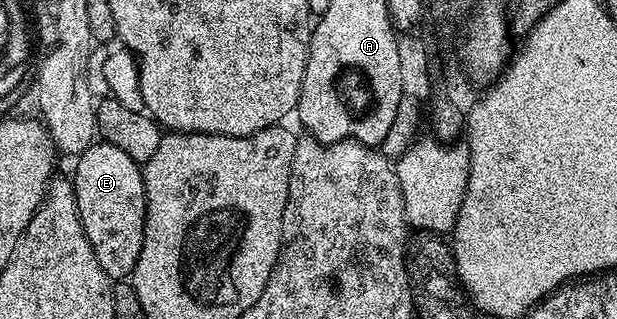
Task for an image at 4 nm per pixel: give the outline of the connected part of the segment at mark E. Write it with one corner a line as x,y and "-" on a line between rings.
107,142
91,144
84,153
75,157
74,164
76,164
76,176
74,175
76,201
86,238
98,258
98,266
106,270
106,274
113,282
123,281
131,277
144,241
144,174
141,165
132,160
130,154
126,154
126,150
118,150
118,146

